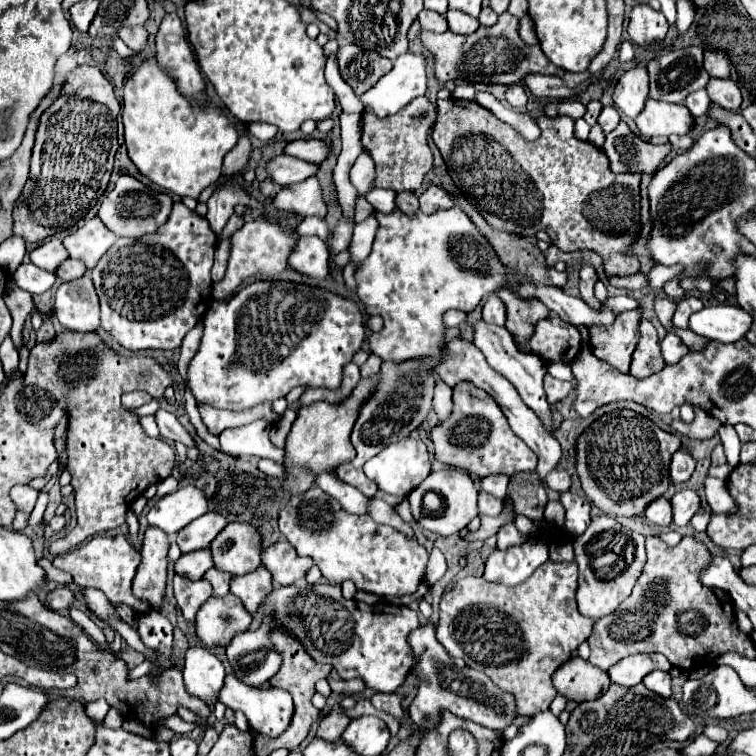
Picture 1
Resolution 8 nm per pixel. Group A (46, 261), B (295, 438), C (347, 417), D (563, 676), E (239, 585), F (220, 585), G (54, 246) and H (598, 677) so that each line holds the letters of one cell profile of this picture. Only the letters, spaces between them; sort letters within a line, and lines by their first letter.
A G
B C
D H
E
F

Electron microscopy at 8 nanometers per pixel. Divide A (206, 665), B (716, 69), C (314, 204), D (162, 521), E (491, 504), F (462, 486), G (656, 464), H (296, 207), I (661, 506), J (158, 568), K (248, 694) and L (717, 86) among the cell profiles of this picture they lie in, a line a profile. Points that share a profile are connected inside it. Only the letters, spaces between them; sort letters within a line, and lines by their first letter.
A
B
C H
D
E
F
G
I
J
K
L

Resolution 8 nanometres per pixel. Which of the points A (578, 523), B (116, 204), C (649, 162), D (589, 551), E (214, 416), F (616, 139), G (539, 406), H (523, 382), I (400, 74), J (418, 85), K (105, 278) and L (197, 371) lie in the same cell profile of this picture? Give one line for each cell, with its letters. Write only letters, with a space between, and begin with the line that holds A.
A
B
C F
D
E
G H
I J
K
L

